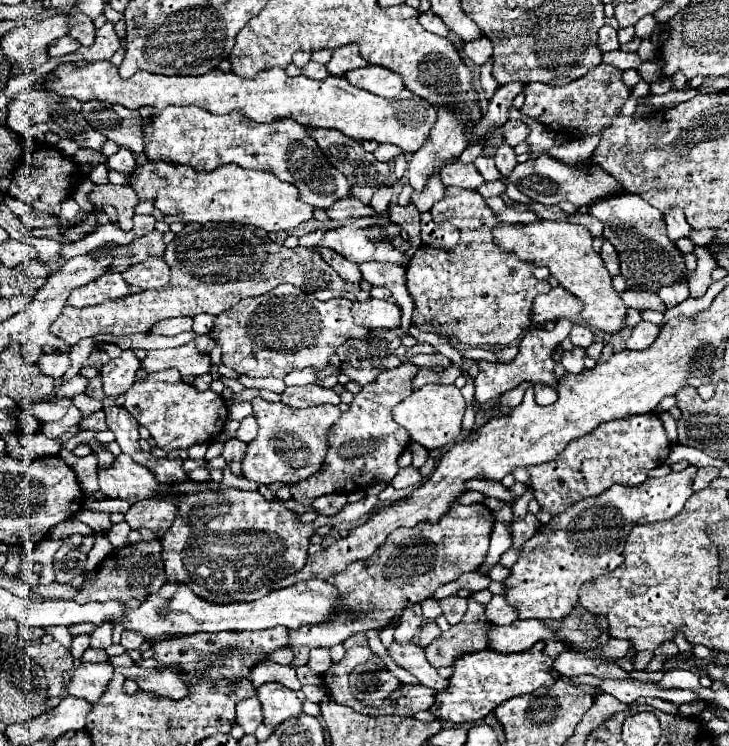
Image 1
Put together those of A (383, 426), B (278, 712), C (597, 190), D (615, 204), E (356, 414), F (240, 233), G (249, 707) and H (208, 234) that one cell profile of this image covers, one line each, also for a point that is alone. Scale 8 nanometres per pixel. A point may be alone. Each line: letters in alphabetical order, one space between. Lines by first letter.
A E
B
C
D
F H
G

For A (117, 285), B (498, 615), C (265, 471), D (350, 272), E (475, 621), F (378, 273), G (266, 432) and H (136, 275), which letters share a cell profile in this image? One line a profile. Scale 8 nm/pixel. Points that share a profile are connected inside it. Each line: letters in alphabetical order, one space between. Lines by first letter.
A
B
C G
D
E
F
H

